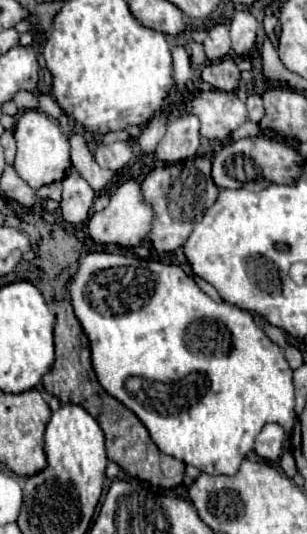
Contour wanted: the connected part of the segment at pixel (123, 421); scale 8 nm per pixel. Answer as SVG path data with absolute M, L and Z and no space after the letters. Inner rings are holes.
M64 301L58 307L56 327L54 327L54 343L56 343L56 361L54 361L52 371L46 373L42 379L44 389L48 393L56 395L62 405L66 405L66 403L82 405L94 419L98 419L100 427L106 435L106 451L108 451L110 461L118 463L132 477L144 479L156 487L164 487L164 489L178 487L184 479L184 463L170 457L170 455L160 453L156 443L150 441L150 435L148 435L148 429L144 427L144 423L128 407L124 407L118 399L114 399L112 395L108 395L102 389L102 385L98 383L94 369L92 369L90 351L88 351L88 347L90 347L88 337L82 331L82 325L76 319L72 305L68 301Z

